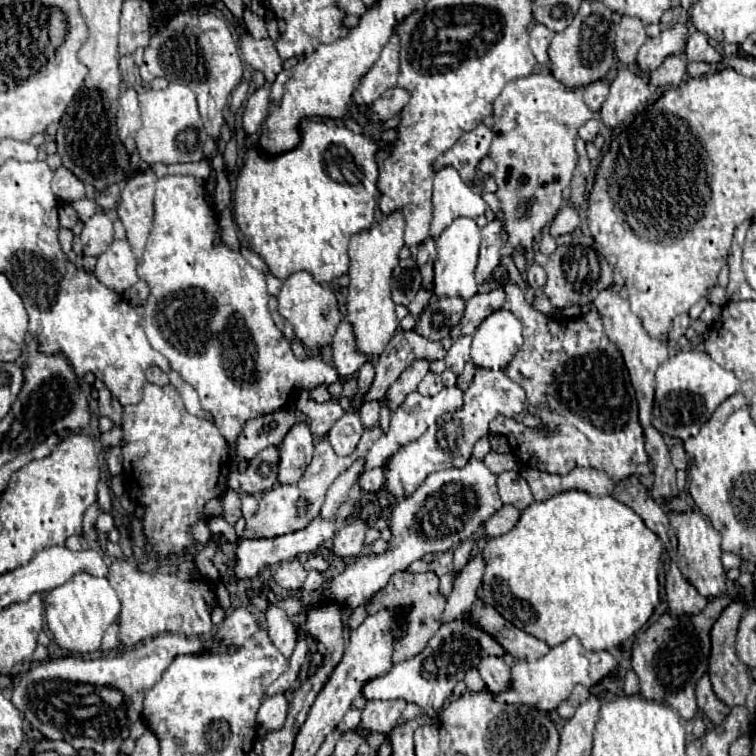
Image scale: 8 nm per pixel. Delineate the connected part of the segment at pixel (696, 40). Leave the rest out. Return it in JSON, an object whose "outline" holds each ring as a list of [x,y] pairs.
{"outline":[[[692,31],[688,41],[686,41],[686,51],[684,51],[688,61],[704,61],[708,65],[720,63],[720,53],[708,43],[708,37],[700,31]]]}

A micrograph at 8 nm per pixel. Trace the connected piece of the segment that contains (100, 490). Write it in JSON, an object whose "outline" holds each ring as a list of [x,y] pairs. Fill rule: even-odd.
{"outline":[[[100,480],[97,487],[97,495],[98,495],[98,503],[100,503],[100,509],[102,511],[110,511],[110,507],[112,507],[112,499],[110,499],[110,489],[108,489],[108,484],[104,481]]]}

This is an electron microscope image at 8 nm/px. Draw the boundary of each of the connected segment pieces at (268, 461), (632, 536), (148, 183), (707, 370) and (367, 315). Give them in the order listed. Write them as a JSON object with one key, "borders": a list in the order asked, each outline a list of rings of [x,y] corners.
{"borders":[[[[270,445],[260,451],[246,467],[246,471],[234,471],[228,477],[228,487],[238,493],[264,493],[272,489],[278,475],[278,447]]],[[[564,491],[558,493],[554,497],[550,497],[544,503],[532,503],[526,511],[522,511],[520,521],[516,523],[516,527],[512,531],[508,531],[506,535],[494,537],[486,543],[484,547],[484,557],[486,557],[486,571],[484,571],[484,603],[494,607],[506,621],[510,621],[512,625],[516,625],[518,629],[534,635],[540,641],[546,641],[550,647],[556,647],[560,643],[564,643],[568,637],[576,635],[582,645],[588,651],[608,651],[616,645],[620,645],[622,641],[630,639],[640,627],[647,624],[655,610],[662,606],[659,595],[658,574],[661,568],[662,541],[656,533],[652,533],[644,521],[624,503],[616,501],[614,497],[590,497],[584,491]]],[[[152,171],[134,175],[122,189],[122,199],[116,209],[138,263],[142,263],[142,253],[154,221],[154,183],[156,175]]],[[[680,351],[662,363],[656,371],[656,401],[654,401],[654,427],[664,435],[688,439],[700,431],[710,419],[714,409],[730,395],[740,391],[740,379],[720,367],[706,351]]],[[[402,213],[388,215],[380,223],[374,223],[368,231],[356,233],[350,239],[350,249],[348,249],[348,255],[350,255],[350,271],[348,271],[350,285],[348,285],[348,297],[346,297],[346,311],[348,311],[346,319],[350,321],[350,325],[354,329],[358,351],[364,353],[368,359],[376,359],[398,329],[398,319],[396,319],[396,313],[394,313],[394,301],[390,297],[390,275],[392,275],[392,269],[398,263],[398,251],[402,247],[404,247],[404,219],[402,219]]]]}

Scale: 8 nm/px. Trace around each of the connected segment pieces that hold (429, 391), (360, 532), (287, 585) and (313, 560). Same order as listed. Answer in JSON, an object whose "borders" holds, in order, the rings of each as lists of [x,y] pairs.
{"borders":[[[[432,371],[418,385],[420,395],[436,395],[440,389],[442,389],[442,379],[440,379],[440,375],[436,375]]],[[[356,519],[344,527],[340,527],[334,535],[334,547],[332,553],[338,557],[356,557],[362,551],[364,545],[364,533],[368,523],[362,519]]],[[[298,559],[282,563],[274,573],[274,581],[282,589],[288,589],[288,591],[298,591],[302,587],[304,579],[306,579],[306,569],[302,567],[302,563]]],[[[308,557],[306,561],[304,561],[304,567],[306,569],[318,569],[318,571],[326,571],[328,567],[330,567],[332,563],[328,561],[328,559],[324,559],[324,557]]]]}

